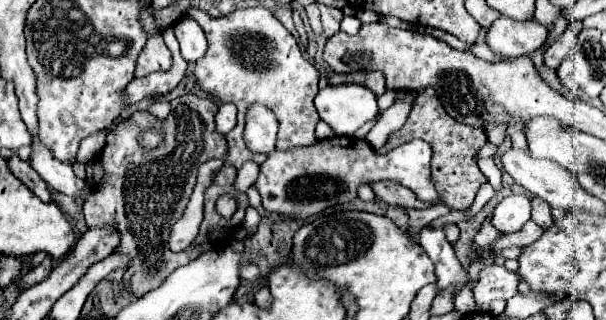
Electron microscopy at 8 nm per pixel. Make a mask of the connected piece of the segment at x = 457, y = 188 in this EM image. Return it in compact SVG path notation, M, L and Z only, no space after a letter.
M427 87L415 99L415 105L413 105L405 125L399 131L391 133L387 143L381 149L377 149L375 153L383 155L383 153L395 149L401 143L407 143L411 139L423 139L433 149L433 157L431 157L431 181L433 181L441 201L447 207L451 207L451 209L469 209L473 205L473 199L475 199L479 187L487 181L487 177L479 171L477 161L475 161L477 151L487 143L485 131L477 129L477 127L463 125L463 123L455 121L453 117L449 117L445 113L443 105L439 103L435 89Z

